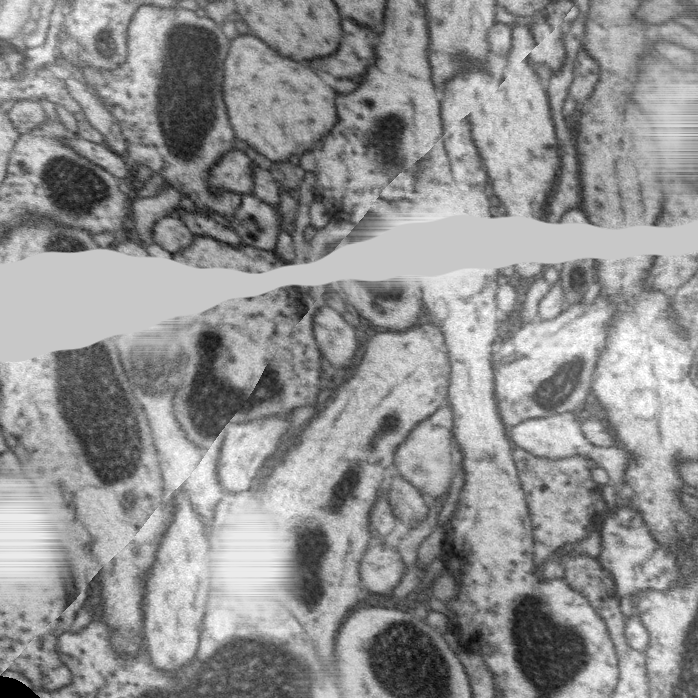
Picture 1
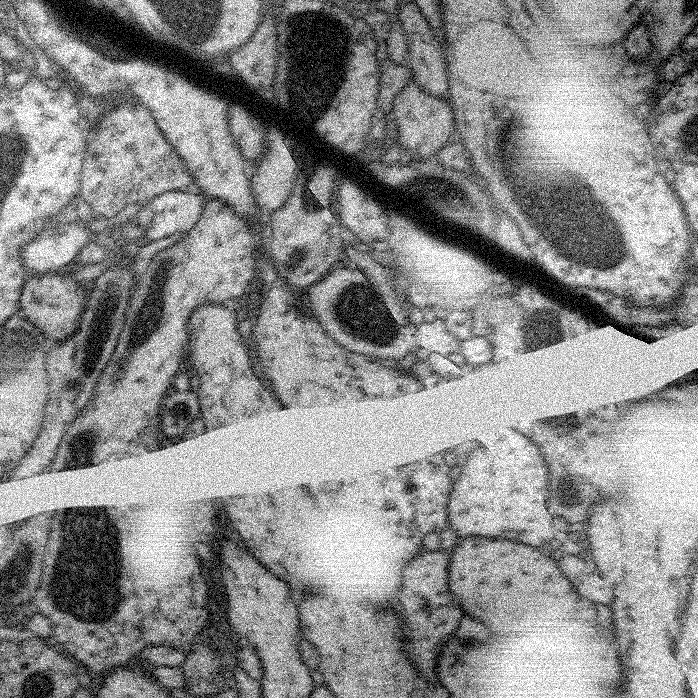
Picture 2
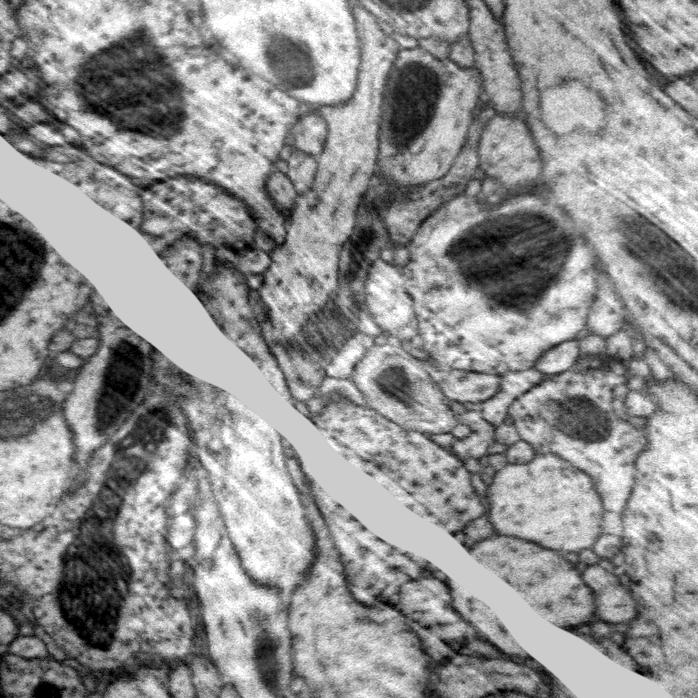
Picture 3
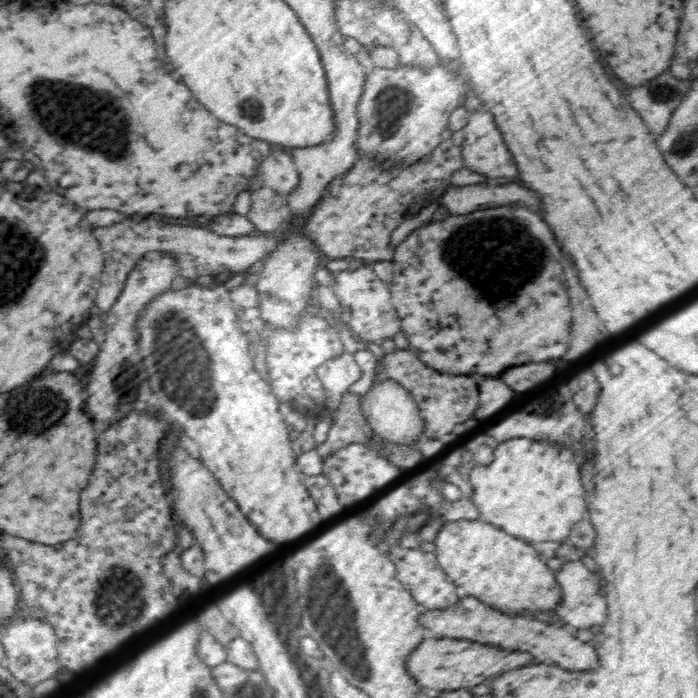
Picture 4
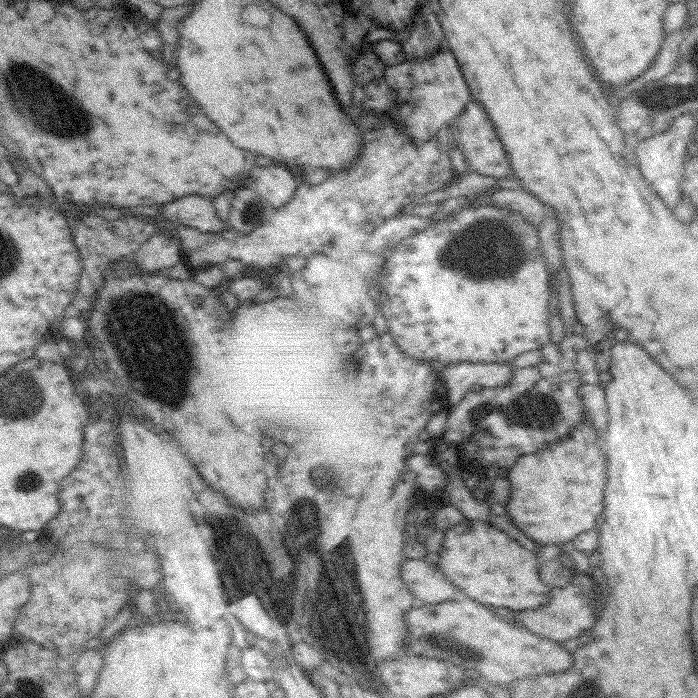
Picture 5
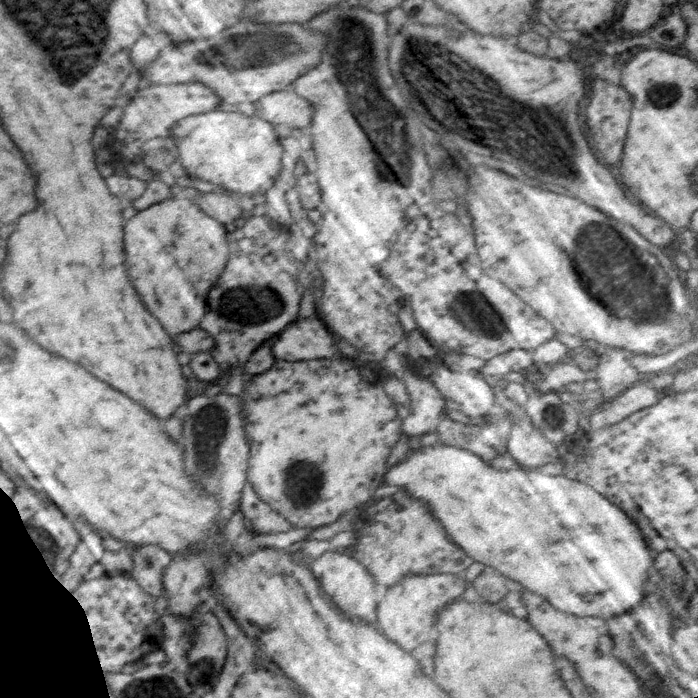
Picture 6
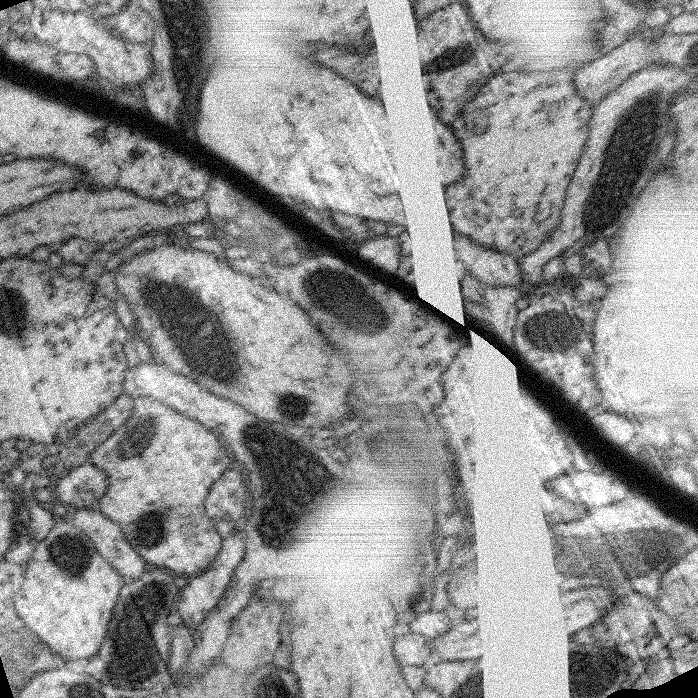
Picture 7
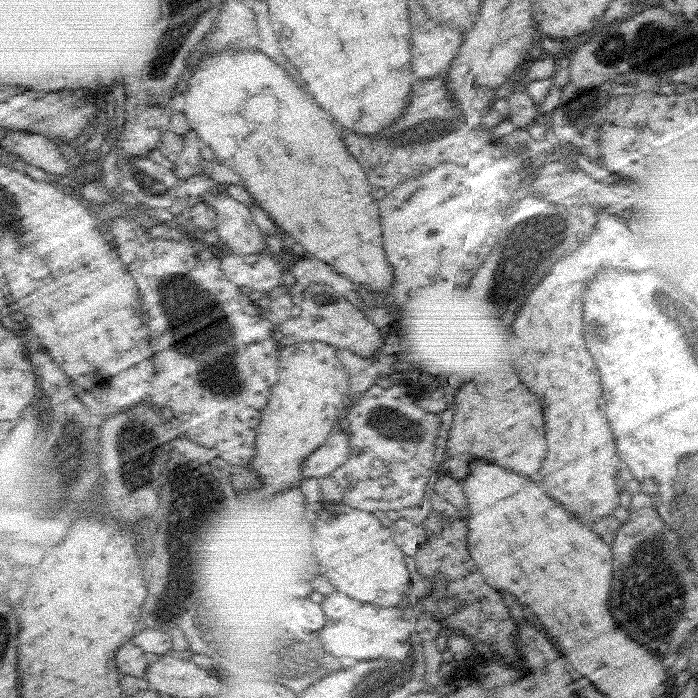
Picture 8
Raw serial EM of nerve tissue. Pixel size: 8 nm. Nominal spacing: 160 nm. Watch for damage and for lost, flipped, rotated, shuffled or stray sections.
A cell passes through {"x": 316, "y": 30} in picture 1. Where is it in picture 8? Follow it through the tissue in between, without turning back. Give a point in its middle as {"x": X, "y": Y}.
{"x": 354, "y": 551}

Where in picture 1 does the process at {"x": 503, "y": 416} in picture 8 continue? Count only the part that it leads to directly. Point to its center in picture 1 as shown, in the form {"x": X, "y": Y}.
{"x": 274, "y": 104}

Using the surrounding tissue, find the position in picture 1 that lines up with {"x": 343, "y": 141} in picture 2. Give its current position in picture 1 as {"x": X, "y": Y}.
{"x": 298, "y": 476}

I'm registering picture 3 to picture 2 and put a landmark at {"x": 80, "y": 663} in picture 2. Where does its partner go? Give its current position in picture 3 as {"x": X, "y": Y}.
{"x": 86, "y": 684}

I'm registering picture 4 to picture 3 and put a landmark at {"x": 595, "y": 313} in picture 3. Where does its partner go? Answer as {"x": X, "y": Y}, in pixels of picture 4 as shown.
{"x": 580, "y": 339}

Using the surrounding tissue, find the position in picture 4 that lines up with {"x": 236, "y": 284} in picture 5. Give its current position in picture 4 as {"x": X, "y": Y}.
{"x": 253, "y": 286}

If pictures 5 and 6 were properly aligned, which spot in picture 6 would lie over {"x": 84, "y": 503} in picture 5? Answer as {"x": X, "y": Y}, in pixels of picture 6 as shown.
{"x": 606, "y": 93}

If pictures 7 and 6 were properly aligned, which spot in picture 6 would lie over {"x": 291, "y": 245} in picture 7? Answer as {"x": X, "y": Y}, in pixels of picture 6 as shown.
{"x": 546, "y": 372}

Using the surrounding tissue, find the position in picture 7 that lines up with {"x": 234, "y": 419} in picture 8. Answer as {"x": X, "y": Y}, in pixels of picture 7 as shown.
{"x": 419, "y": 377}

